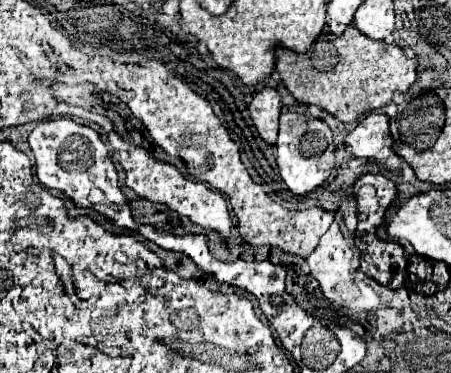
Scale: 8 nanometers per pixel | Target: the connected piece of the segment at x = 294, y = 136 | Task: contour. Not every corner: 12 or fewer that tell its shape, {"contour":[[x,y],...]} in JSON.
{"contour":[[280,114],[274,144],[290,192],[306,194],[334,168],[332,130]]}

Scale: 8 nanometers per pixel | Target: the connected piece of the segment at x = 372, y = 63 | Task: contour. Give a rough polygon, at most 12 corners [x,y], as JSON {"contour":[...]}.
{"contour":[[354,24],[304,54],[276,46],[298,102],[342,122],[382,108],[418,72]]}

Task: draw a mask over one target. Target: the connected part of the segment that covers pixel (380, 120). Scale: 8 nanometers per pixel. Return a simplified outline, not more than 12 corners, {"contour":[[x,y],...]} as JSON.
{"contour":[[370,112],[346,136],[356,158],[400,172],[388,116]]}

